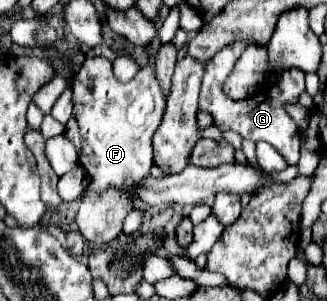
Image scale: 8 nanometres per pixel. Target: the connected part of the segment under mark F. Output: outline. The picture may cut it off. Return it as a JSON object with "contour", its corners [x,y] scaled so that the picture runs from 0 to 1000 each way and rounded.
{"contour":[[[266,189],[254,223],[232,246],[229,276],[217,296],[223,306],[223,395],[199,415],[199,449],[229,475],[242,542],[272,568],[284,588],[284,608],[266,621],[260,654],[248,661],[248,688],[235,701],[229,734],[242,728],[242,774],[272,801],[272,807],[333,807],[370,774],[370,748],[382,714],[401,701],[401,661],[394,635],[462,575],[468,555],[468,482],[462,455],[480,435],[498,369],[505,369],[505,336],[498,309],[486,296],[486,276],[474,262],[474,236],[450,216],[431,229],[394,276],[370,276],[352,262],[339,203],[321,189]]]}

